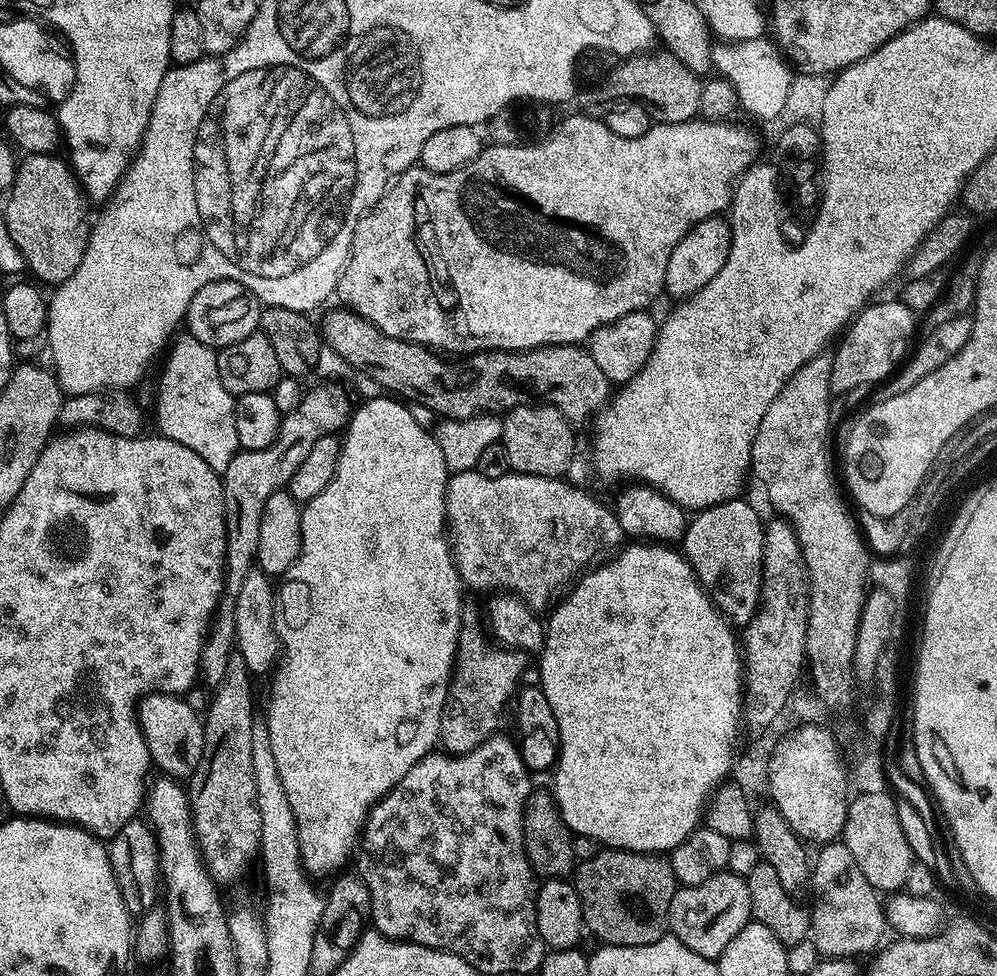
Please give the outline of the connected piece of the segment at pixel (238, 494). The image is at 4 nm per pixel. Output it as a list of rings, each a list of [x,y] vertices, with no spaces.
[[[320,384],[317,388],[309,387],[305,391],[302,402],[298,402],[298,410],[290,410],[290,414],[282,417],[280,429],[272,445],[253,452],[237,451],[236,456],[226,466],[222,474],[224,517],[228,539],[228,549],[224,559],[226,569],[224,594],[220,598],[219,608],[216,609],[208,639],[204,641],[200,659],[200,676],[203,683],[205,680],[208,686],[222,682],[222,674],[226,674],[226,662],[230,662],[230,658],[234,655],[236,647],[234,602],[238,598],[242,578],[254,564],[254,557],[258,550],[258,522],[262,522],[262,506],[266,506],[266,498],[270,498],[270,494],[287,489],[290,478],[294,478],[294,470],[302,466],[314,442],[318,442],[318,438],[339,433],[352,419],[353,411],[354,403],[352,404],[347,390],[342,385]]]

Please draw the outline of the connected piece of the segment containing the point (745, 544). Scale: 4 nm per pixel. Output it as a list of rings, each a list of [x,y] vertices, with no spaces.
[[[737,498],[699,509],[689,519],[688,529],[684,531],[684,559],[692,567],[701,585],[728,584],[720,593],[715,593],[714,604],[736,626],[749,624],[752,615],[760,607],[765,527],[765,521],[760,521],[759,514],[744,498]]]

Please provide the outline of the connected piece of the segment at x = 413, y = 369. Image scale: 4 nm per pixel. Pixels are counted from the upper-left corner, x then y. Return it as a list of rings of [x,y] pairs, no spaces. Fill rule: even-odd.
[[[336,306],[333,312],[325,314],[324,321],[319,321],[318,332],[327,351],[329,348],[350,367],[365,372],[374,383],[384,387],[381,389],[385,393],[395,394],[409,405],[429,408],[437,417],[446,420],[468,419],[480,413],[507,414],[520,404],[543,402],[557,408],[570,422],[577,422],[588,415],[589,419],[610,394],[610,382],[606,374],[598,370],[587,347],[578,344],[543,344],[541,348],[530,348],[527,352],[473,352],[463,358],[445,358],[439,351],[422,344],[412,344],[408,340],[399,340],[378,330],[378,326],[343,306]]]

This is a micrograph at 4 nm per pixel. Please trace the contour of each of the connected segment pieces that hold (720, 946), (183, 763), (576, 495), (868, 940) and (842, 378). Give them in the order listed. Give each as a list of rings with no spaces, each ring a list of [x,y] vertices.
[[[727,870],[706,878],[706,882],[701,884],[686,884],[677,887],[668,911],[668,927],[671,935],[677,936],[683,944],[690,946],[690,950],[694,950],[694,954],[702,954],[702,958],[707,960],[719,958],[722,950],[730,946],[730,938],[734,938],[734,934],[738,934],[738,930],[745,928],[752,919],[752,903],[747,879],[735,876],[733,872]]]
[[[151,692],[138,705],[140,729],[144,735],[148,753],[152,755],[153,765],[157,769],[160,767],[165,777],[175,778],[181,782],[187,781],[196,773],[198,762],[202,762],[204,749],[204,722],[201,713],[199,711],[196,713],[184,700],[187,699],[170,692]]]
[[[475,470],[457,472],[449,475],[448,493],[444,499],[446,535],[450,541],[452,561],[456,564],[456,570],[460,574],[461,581],[463,581],[467,587],[469,584],[472,588],[500,588],[496,590],[504,594],[511,594],[519,597],[533,610],[539,610],[539,608],[544,607],[547,609],[549,605],[553,603],[552,595],[554,595],[568,579],[571,581],[573,578],[579,577],[581,573],[593,563],[591,560],[594,559],[596,555],[600,556],[601,553],[604,552],[602,548],[604,536],[608,536],[608,544],[611,544],[614,550],[619,549],[621,545],[625,543],[626,537],[624,531],[613,509],[609,507],[609,505],[607,508],[602,501],[595,500],[590,493],[583,492],[580,488],[571,488],[566,481],[567,479],[564,478],[553,478],[550,476],[521,476],[519,474],[509,474],[502,478],[486,478],[481,472]]]
[[[829,842],[819,851],[817,856],[815,853],[810,868],[810,889],[816,895],[816,901],[810,904],[810,939],[816,944],[819,955],[824,958],[860,958],[863,952],[875,953],[881,947],[886,933],[881,893],[870,886],[870,882],[866,882],[866,874],[862,874],[858,862],[854,862],[854,854],[850,854],[843,842]]]
[[[896,298],[884,300],[881,304],[871,304],[856,313],[846,331],[839,337],[841,340],[836,352],[831,353],[830,386],[833,393],[852,392],[867,384],[879,385],[887,381],[897,371],[913,343],[912,331],[916,328],[917,317],[905,304]]]

